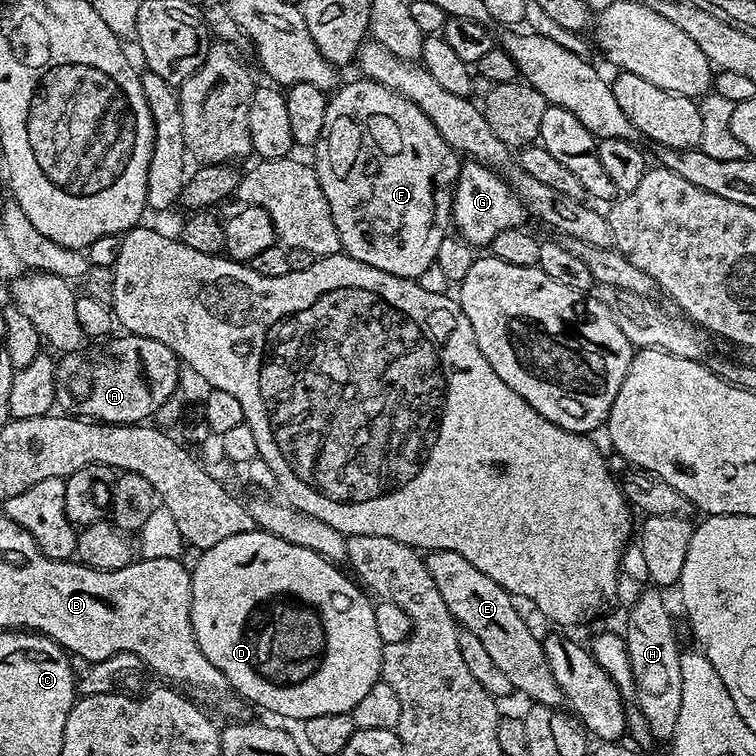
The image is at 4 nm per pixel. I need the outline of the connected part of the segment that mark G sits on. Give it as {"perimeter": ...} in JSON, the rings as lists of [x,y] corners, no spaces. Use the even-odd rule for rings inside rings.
{"perimeter":[[[465,159],[452,189],[451,227],[455,235],[473,246],[491,245],[494,234],[498,234],[501,228],[518,228],[525,223],[526,209],[516,195],[516,189],[496,171],[495,167],[480,164],[477,160]]]}

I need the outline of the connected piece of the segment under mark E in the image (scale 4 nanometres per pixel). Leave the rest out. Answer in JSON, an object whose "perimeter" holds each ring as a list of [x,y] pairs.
{"perimeter":[[[454,550],[428,552],[426,563],[430,578],[434,578],[434,586],[438,586],[438,594],[442,594],[442,602],[446,602],[452,619],[460,628],[470,630],[470,634],[482,641],[483,648],[490,653],[498,670],[502,670],[502,674],[510,678],[513,689],[529,696],[532,704],[563,709],[566,701],[562,686],[554,682],[554,674],[550,670],[550,662],[546,662],[541,637],[536,637],[528,629],[523,614],[516,609],[517,601],[512,593],[498,586],[494,578],[482,574],[478,566],[470,566],[470,562],[466,562],[462,554],[454,554]]]}

